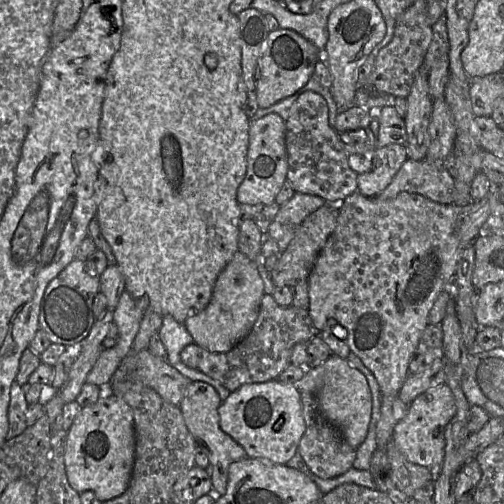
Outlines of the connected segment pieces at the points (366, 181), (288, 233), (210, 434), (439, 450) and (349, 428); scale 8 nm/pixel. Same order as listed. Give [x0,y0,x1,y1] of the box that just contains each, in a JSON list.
[[357,145,407,198],[265,192,326,254],[179,381,248,496],[391,384,456,469],[293,356,372,449]]

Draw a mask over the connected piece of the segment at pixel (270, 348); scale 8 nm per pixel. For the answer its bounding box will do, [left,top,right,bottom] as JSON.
[180,294,320,393]

